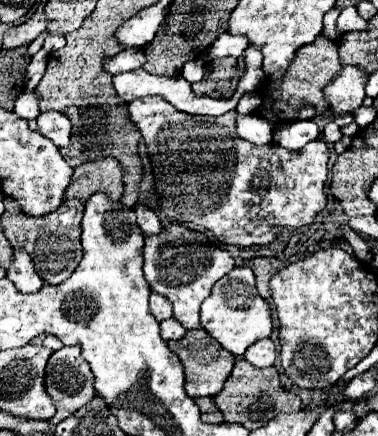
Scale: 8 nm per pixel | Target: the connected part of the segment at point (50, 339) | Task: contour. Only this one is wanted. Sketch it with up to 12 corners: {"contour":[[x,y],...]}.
{"contour":[[38,334],[30,344],[60,350],[64,344],[54,334]]}

